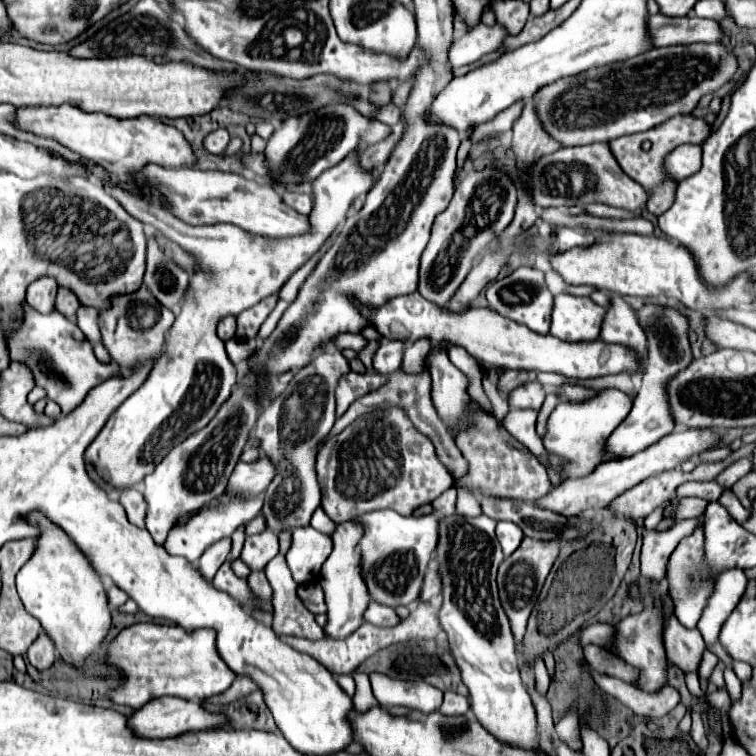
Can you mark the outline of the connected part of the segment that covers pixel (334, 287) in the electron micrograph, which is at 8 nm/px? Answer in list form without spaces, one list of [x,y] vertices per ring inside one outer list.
[[[415,123],[415,127],[407,131],[407,139],[403,139],[403,143],[395,147],[391,159],[387,161],[387,167],[383,167],[379,175],[379,181],[367,193],[363,209],[355,217],[347,217],[347,221],[339,227],[331,249],[323,255],[317,269],[303,283],[297,299],[283,313],[277,329],[263,341],[263,363],[271,367],[271,375],[307,365],[315,353],[315,347],[329,345],[337,333],[357,333],[367,325],[367,321],[359,315],[359,311],[355,311],[355,307],[347,299],[349,293],[355,295],[361,303],[383,305],[391,297],[409,295],[417,289],[421,263],[419,259],[429,241],[431,225],[437,213],[447,209],[455,191],[453,173],[459,143],[459,133],[447,131],[447,127],[427,127],[427,123]]]

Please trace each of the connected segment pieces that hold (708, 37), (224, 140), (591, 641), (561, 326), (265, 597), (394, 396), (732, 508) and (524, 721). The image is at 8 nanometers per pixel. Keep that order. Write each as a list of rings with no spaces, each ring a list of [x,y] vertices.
[[[649,15],[647,17],[647,33],[653,47],[667,45],[683,45],[683,43],[713,43],[721,41],[719,23],[713,19],[699,17],[679,17],[665,19],[665,15]]]
[[[219,129],[219,131],[213,131],[211,135],[207,135],[207,139],[203,141],[205,149],[213,155],[219,155],[223,157],[225,155],[225,149],[229,145],[229,133],[225,129]]]
[[[593,623],[593,625],[587,625],[579,631],[577,635],[577,641],[581,647],[587,647],[587,645],[599,645],[603,647],[605,643],[609,643],[613,637],[613,627],[611,625],[605,625],[605,623]]]
[[[559,293],[555,295],[549,333],[563,341],[591,341],[599,337],[601,319],[603,307],[591,303],[587,297]]]
[[[263,571],[251,573],[247,577],[247,585],[251,587],[251,593],[253,593],[253,597],[257,601],[273,601],[273,589],[271,589],[271,585],[269,585],[269,581],[267,581]]]
[[[397,371],[395,375],[389,375],[387,387],[381,387],[379,391],[371,391],[371,393],[363,395],[361,399],[357,399],[357,401],[349,407],[349,411],[343,413],[343,417],[339,417],[339,419],[335,421],[331,433],[325,437],[325,441],[331,439],[331,437],[335,437],[335,435],[339,435],[347,425],[351,425],[351,423],[353,423],[357,417],[361,417],[361,415],[373,413],[373,411],[377,411],[377,409],[399,407],[399,409],[403,409],[403,411],[407,413],[407,417],[411,419],[411,423],[415,425],[415,429],[421,431],[423,435],[427,435],[427,437],[433,441],[435,449],[439,451],[439,459],[443,459],[443,463],[447,463],[447,469],[451,471],[451,475],[453,475],[455,479],[465,477],[465,475],[469,473],[469,463],[465,461],[463,453],[459,451],[459,447],[457,447],[455,441],[453,441],[453,435],[447,431],[447,425],[439,419],[439,415],[437,415],[437,411],[435,411],[435,407],[433,407],[433,403],[431,403],[431,385],[429,385],[429,381],[431,381],[431,377],[427,375],[427,371],[423,371],[423,375],[403,375],[403,371]]]
[[[727,489],[719,501],[727,507],[729,515],[731,515],[739,525],[743,525],[743,523],[751,517],[751,513],[749,513],[741,503],[739,503],[739,499],[735,497],[735,493],[733,493],[733,491],[729,491],[729,489]]]
[[[455,513],[449,517],[441,517],[439,543],[435,549],[435,559],[439,563],[437,571],[439,571],[441,589],[443,589],[443,605],[439,611],[439,623],[447,635],[449,651],[455,661],[455,667],[459,669],[461,681],[469,689],[471,711],[479,719],[479,723],[487,725],[489,731],[493,731],[493,735],[499,735],[499,739],[503,739],[505,743],[519,743],[519,747],[535,747],[537,743],[535,709],[521,681],[515,639],[511,633],[509,619],[499,603],[499,593],[497,593],[497,583],[495,583],[497,567],[503,561],[501,545],[495,537],[495,525],[497,521],[489,519],[487,515],[461,517]]]

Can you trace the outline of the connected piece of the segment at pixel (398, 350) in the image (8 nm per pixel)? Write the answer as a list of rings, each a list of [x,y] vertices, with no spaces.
[[[383,339],[373,357],[373,369],[381,375],[389,375],[401,367],[401,357],[403,357],[403,343]]]

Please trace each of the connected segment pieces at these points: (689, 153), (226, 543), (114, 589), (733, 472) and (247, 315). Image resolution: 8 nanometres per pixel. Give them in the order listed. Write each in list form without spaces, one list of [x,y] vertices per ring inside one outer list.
[[[685,143],[675,147],[663,161],[665,167],[665,177],[679,183],[685,177],[693,175],[701,167],[701,147],[693,143]]]
[[[223,539],[223,543],[215,543],[215,547],[209,547],[209,549],[205,551],[205,555],[203,555],[203,557],[199,559],[199,563],[197,563],[199,573],[201,573],[207,581],[211,581],[211,579],[215,577],[217,569],[219,569],[219,567],[223,565],[223,561],[227,559],[229,551],[231,551],[231,539]]]
[[[117,585],[107,587],[107,601],[109,601],[109,607],[111,607],[111,609],[121,607],[127,599],[129,599],[129,595],[127,595],[123,589],[119,589]]]
[[[741,459],[739,463],[733,463],[731,467],[727,467],[727,471],[723,471],[723,475],[719,475],[717,483],[725,485],[725,487],[733,487],[741,477],[745,477],[749,471],[753,469],[753,461],[751,459]]]
[[[269,295],[267,299],[259,301],[257,305],[253,305],[251,309],[245,309],[239,315],[239,329],[237,329],[237,337],[239,339],[253,339],[259,331],[259,327],[263,325],[263,321],[267,319],[267,315],[273,311],[277,303],[277,295]]]

